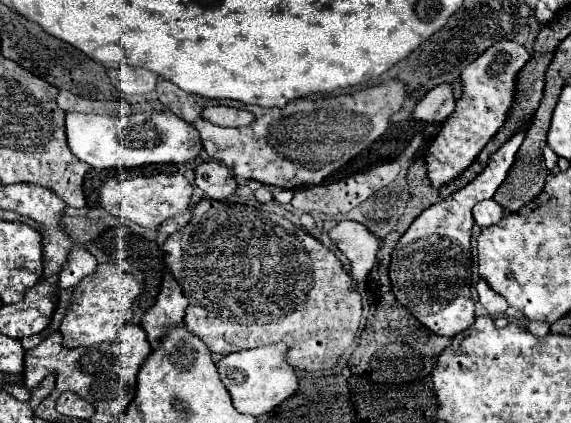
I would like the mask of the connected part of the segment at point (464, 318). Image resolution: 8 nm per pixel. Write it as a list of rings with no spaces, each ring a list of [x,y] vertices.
[[[528,124],[518,128],[518,132],[488,158],[486,168],[470,184],[466,184],[462,190],[454,192],[440,204],[432,204],[430,208],[426,208],[404,232],[392,252],[390,280],[394,296],[434,334],[452,338],[470,328],[476,320],[474,300],[470,292],[470,236],[474,228],[472,208],[476,202],[492,198],[498,186],[504,182],[526,130]]]

